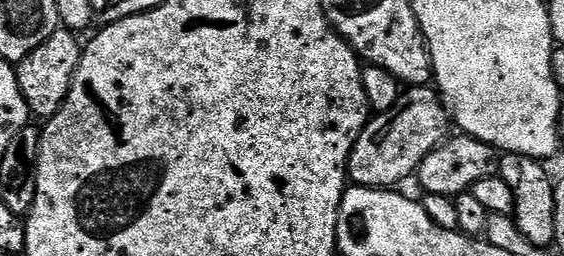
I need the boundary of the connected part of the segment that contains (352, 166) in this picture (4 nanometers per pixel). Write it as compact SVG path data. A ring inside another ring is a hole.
M413 87L402 92L391 111L378 113L365 124L349 156L348 180L362 189L392 190L400 186L397 184L408 177L410 180L423 159L447 140L449 125L451 129L451 114L436 88Z

